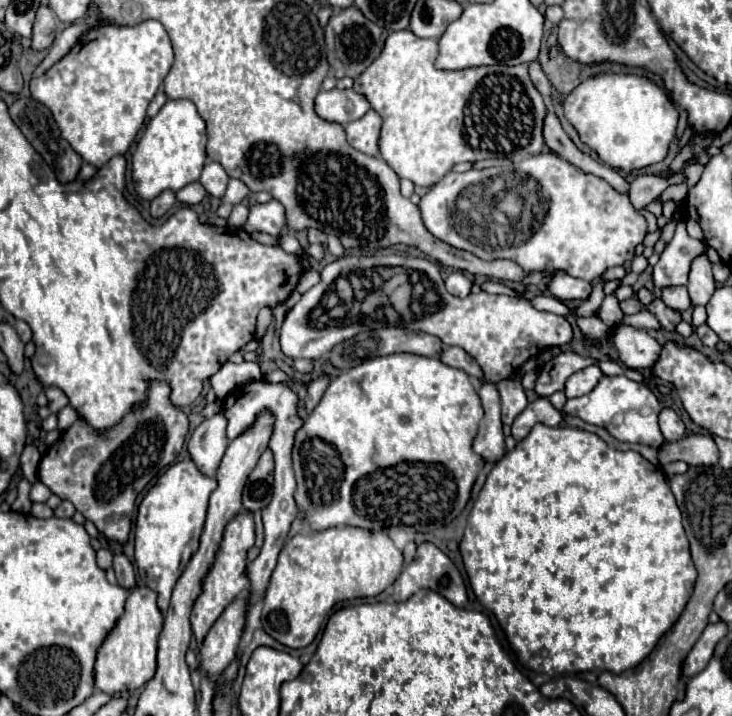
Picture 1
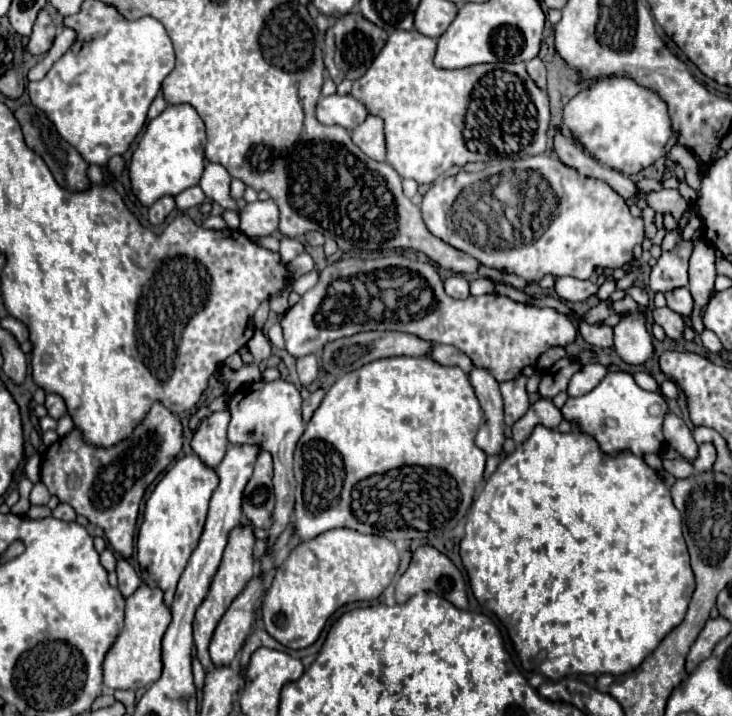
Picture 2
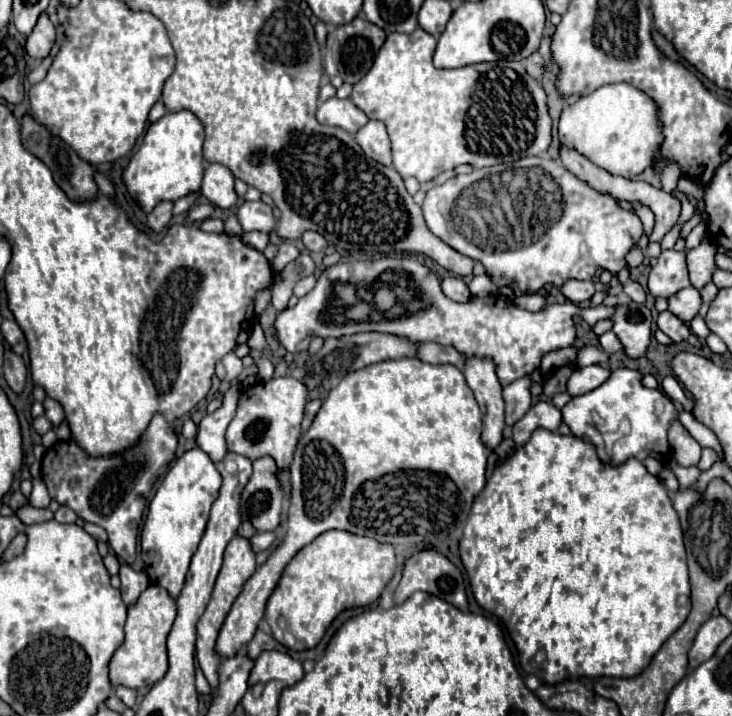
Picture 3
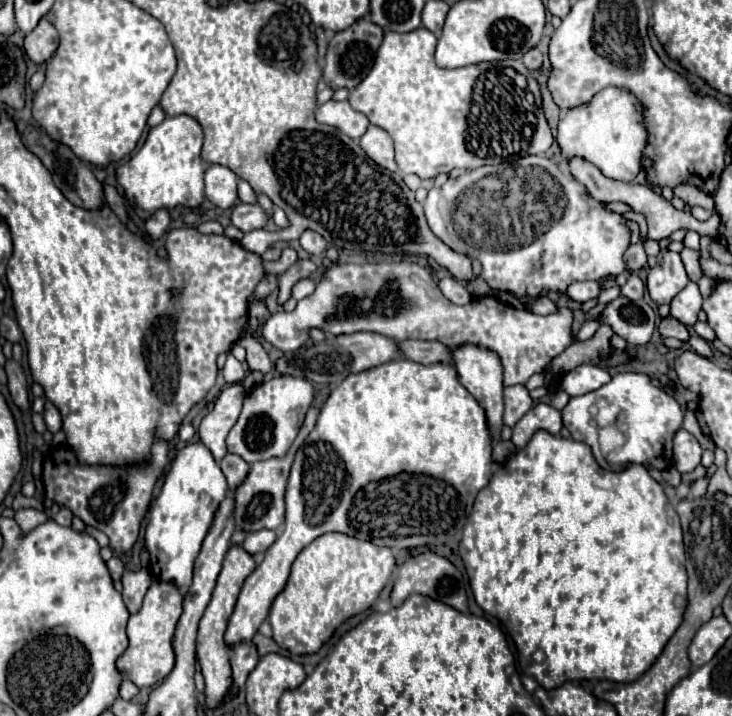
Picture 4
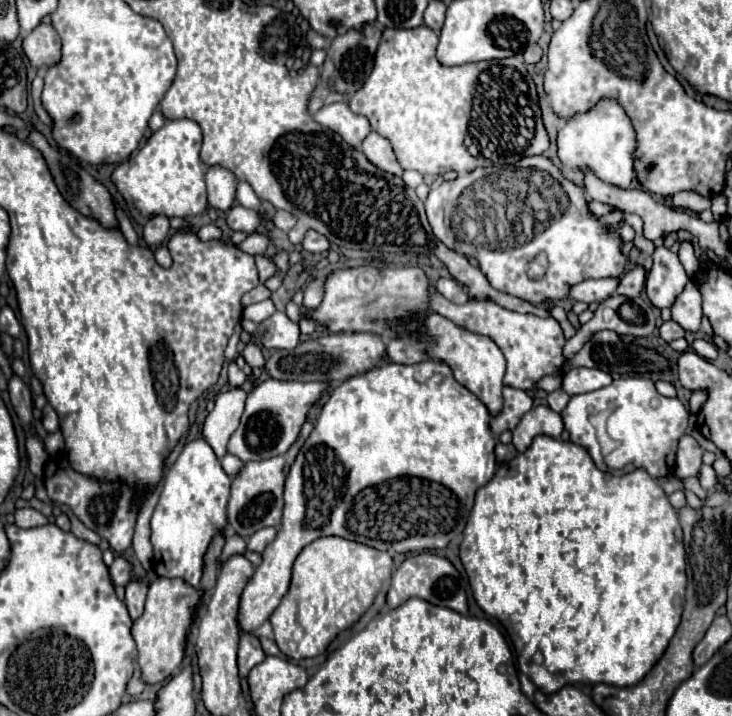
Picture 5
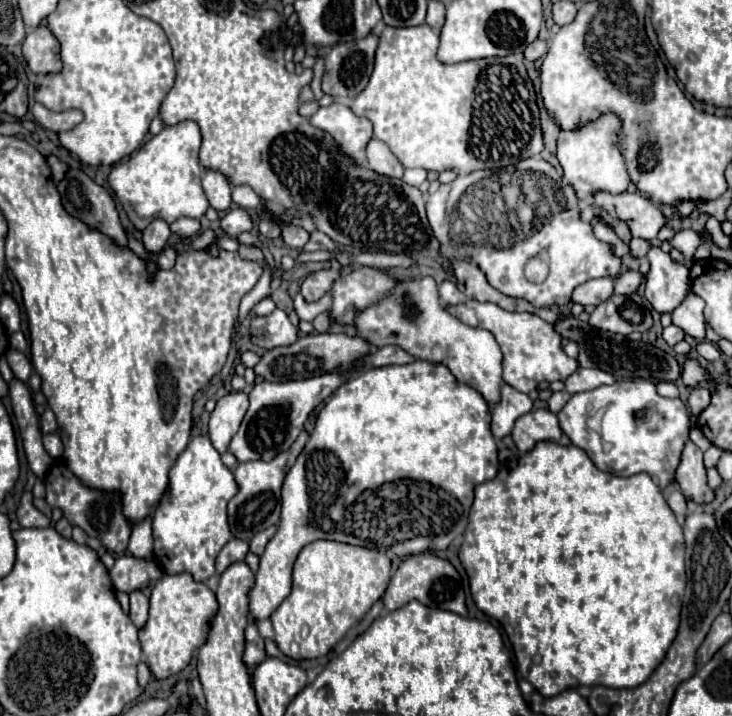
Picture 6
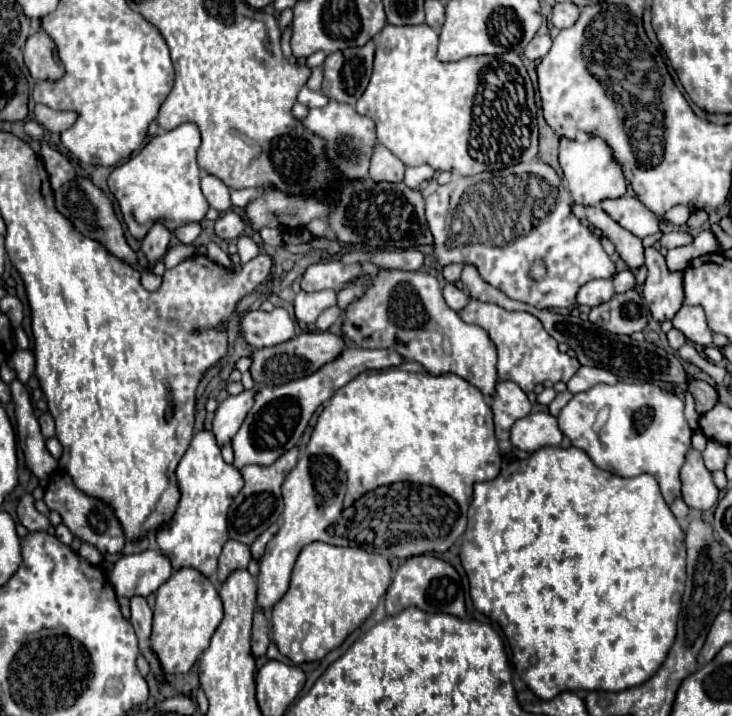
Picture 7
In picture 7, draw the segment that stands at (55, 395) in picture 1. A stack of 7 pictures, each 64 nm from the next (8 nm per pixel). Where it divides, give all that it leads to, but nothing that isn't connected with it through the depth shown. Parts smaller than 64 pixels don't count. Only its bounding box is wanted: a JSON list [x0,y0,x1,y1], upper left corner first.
[38,412,54,438]

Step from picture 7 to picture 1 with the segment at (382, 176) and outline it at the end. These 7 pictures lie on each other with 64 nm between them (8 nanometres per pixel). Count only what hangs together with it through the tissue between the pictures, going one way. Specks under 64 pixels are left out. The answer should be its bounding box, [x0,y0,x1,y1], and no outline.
[346,110,382,156]

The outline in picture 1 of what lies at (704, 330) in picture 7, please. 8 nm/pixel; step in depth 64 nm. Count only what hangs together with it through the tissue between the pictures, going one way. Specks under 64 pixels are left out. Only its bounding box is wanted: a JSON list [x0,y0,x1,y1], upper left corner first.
[662,286,692,312]

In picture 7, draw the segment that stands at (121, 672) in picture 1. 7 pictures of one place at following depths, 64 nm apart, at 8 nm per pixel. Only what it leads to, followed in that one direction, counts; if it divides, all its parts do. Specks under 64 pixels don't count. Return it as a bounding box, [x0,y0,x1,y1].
[152,568,222,674]

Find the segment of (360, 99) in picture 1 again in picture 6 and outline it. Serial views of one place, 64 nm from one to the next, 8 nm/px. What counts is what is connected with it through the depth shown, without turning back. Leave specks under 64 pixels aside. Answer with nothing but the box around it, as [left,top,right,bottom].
[310,102,374,166]

